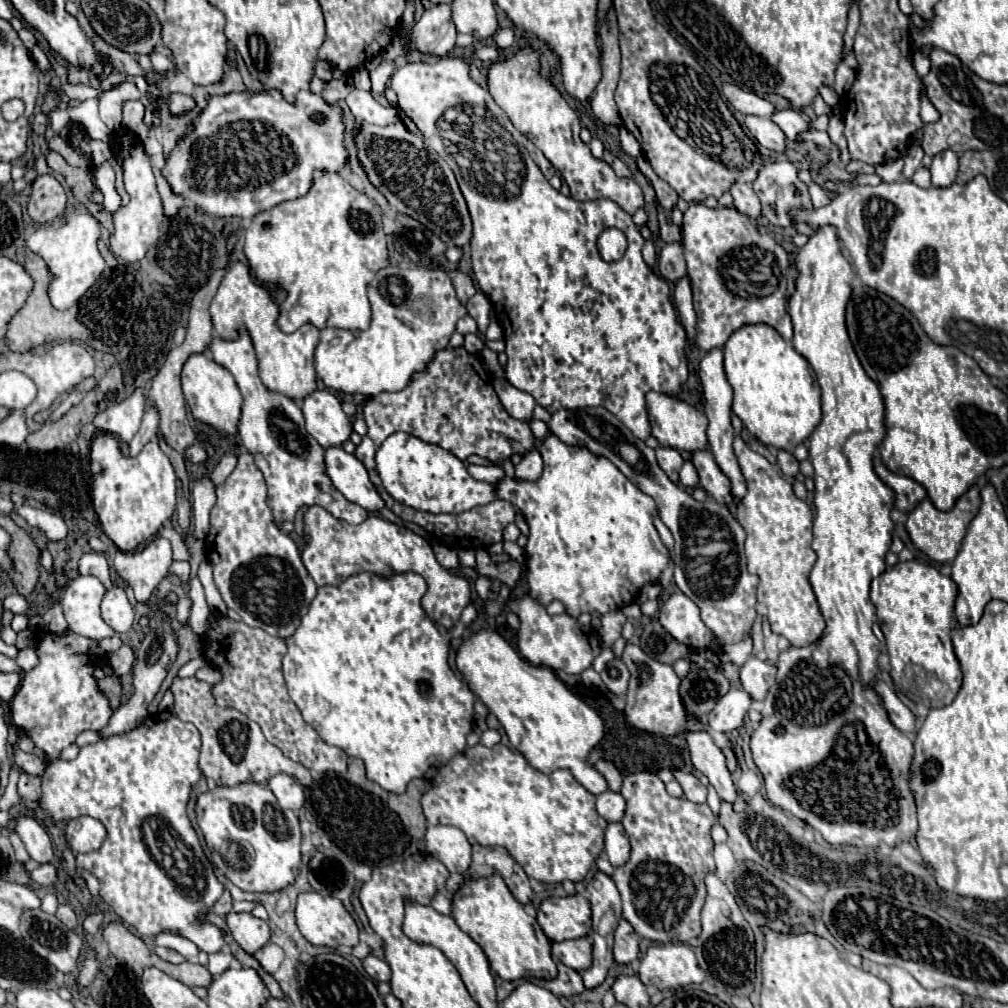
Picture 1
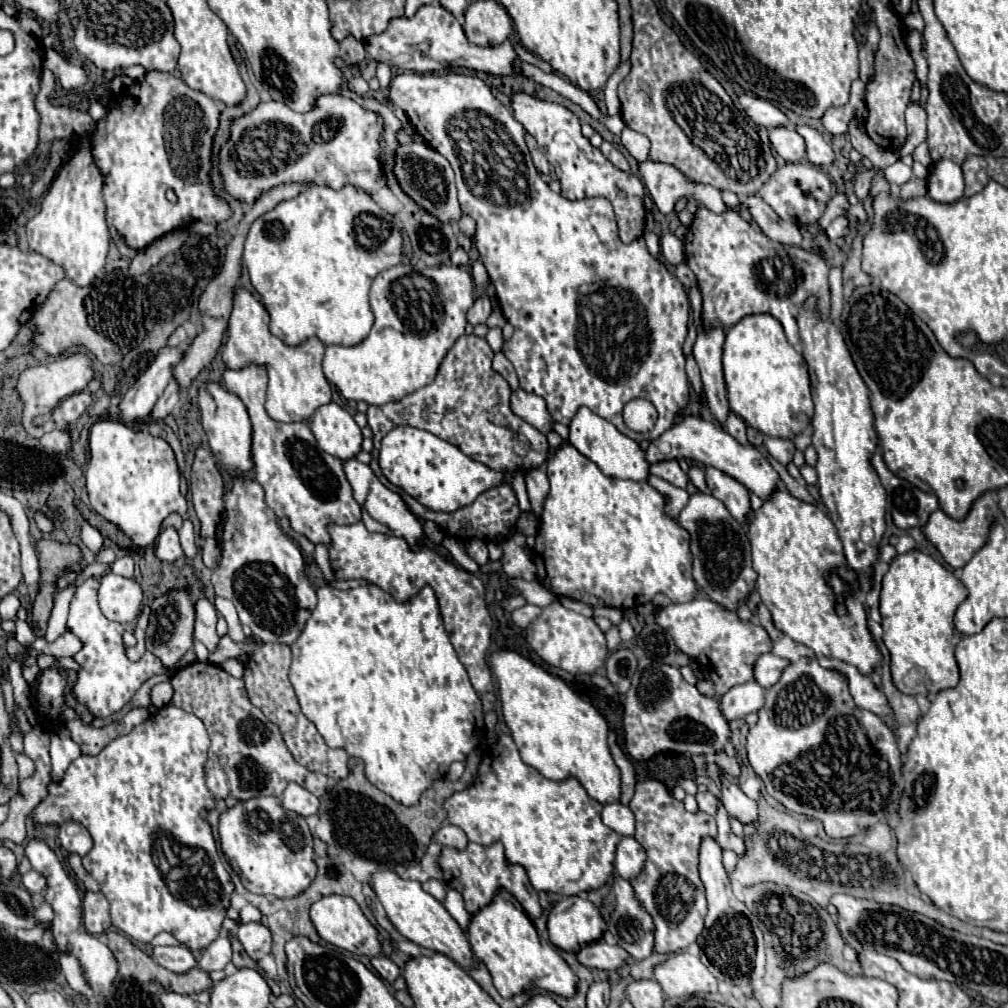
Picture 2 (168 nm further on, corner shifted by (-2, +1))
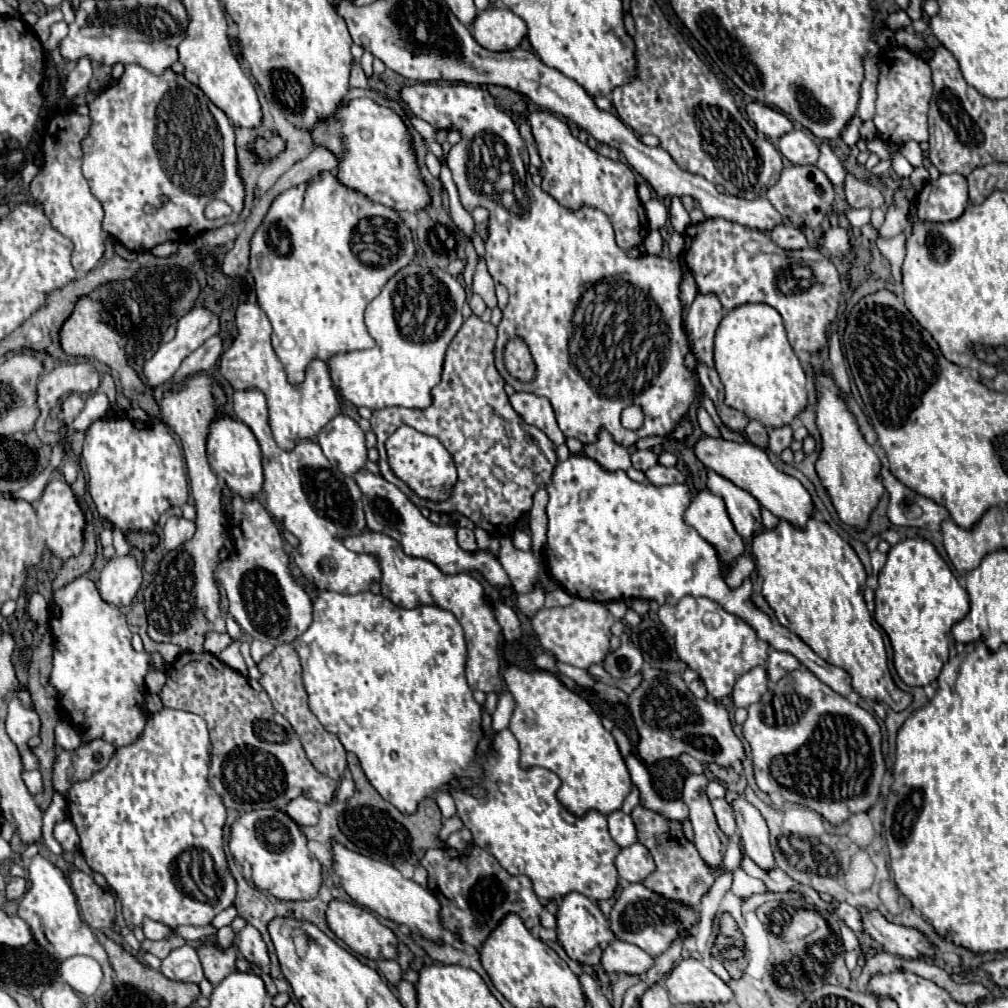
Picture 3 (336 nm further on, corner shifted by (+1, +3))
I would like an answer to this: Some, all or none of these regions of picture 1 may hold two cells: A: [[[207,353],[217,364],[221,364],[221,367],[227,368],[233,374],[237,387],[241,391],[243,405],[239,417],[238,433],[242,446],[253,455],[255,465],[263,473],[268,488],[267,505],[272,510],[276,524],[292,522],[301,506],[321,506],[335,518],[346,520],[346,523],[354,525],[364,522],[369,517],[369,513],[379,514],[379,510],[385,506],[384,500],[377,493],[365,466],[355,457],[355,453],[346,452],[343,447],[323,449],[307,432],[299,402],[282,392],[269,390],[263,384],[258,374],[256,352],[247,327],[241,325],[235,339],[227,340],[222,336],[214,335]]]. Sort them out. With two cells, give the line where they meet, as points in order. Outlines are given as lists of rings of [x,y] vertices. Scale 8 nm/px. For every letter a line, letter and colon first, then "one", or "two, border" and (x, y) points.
A: two, border (324, 449), (324, 473), (332, 485), (346, 499), (353, 501), (370, 512)

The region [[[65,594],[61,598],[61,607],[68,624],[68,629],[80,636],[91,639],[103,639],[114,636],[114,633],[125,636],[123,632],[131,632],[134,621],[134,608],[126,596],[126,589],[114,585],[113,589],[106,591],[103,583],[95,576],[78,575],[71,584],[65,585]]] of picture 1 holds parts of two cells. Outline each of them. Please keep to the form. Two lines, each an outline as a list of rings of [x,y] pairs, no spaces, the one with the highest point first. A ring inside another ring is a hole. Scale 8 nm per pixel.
[[[78,575],[71,584],[65,585],[65,594],[61,598],[61,607],[68,624],[68,629],[76,632],[80,636],[91,639],[103,639],[103,637],[114,636],[114,630],[106,624],[101,617],[100,604],[105,597],[106,588],[95,576]]]
[[[114,585],[113,589],[106,591],[100,604],[101,617],[114,633],[125,636],[123,632],[131,632],[134,621],[134,608],[126,596],[126,589]]]

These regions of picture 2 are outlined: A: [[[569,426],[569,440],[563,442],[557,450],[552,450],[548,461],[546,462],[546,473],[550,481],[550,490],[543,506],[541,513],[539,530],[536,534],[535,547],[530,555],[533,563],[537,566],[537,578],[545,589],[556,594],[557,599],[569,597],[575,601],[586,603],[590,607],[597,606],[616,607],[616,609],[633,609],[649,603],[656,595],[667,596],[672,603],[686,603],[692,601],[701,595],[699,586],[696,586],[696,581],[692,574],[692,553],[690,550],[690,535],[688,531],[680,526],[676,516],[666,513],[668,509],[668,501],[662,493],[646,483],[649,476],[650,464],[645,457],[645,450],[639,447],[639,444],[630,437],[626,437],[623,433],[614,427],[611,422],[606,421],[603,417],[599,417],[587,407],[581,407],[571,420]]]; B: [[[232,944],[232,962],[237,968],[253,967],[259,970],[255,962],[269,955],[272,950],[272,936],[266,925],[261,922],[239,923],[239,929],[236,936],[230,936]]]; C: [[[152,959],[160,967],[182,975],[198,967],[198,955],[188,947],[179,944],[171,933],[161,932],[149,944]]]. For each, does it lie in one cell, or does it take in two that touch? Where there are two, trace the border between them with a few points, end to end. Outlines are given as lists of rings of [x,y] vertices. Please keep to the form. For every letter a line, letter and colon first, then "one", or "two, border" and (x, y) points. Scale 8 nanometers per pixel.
A: two, border (568, 442), (608, 476), (645, 481)
B: two, border (236, 936), (242, 948), (255, 961)
C: two, border (178, 944), (152, 945), (150, 947)

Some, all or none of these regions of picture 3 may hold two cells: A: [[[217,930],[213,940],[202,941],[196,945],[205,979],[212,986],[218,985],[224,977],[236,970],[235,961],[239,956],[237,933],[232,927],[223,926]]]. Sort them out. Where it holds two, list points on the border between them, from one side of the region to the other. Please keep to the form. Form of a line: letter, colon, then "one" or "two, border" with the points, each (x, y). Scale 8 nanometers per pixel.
A: two, border (213, 939), (219, 949), (227, 948), (235, 943)

